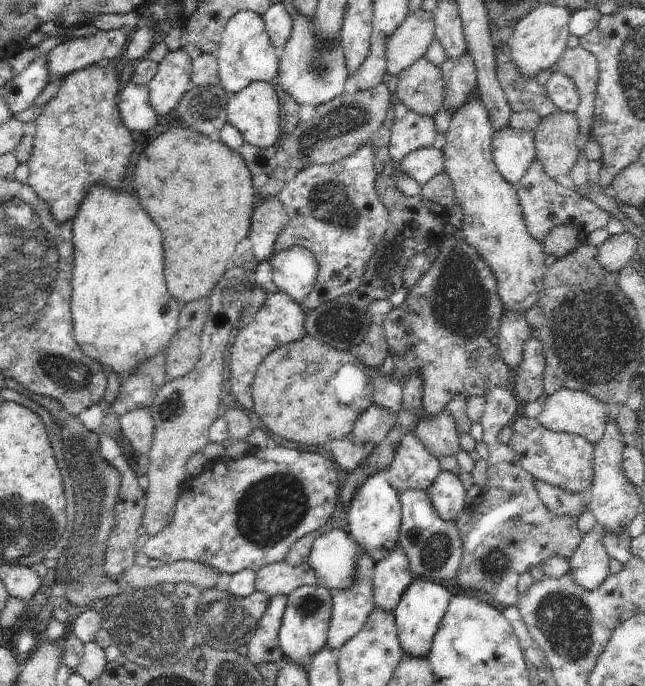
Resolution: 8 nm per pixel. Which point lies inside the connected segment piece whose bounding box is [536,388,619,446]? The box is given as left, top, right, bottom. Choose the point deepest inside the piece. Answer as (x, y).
(570, 411)

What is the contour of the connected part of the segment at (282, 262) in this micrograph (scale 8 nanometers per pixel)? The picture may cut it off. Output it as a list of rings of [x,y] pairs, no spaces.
[[[302,246],[282,249],[271,257],[272,278],[279,291],[301,304],[315,288],[319,265],[314,254]]]

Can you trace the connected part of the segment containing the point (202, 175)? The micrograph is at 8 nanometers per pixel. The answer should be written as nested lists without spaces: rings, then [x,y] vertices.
[[[172,128],[156,138],[138,158],[134,188],[142,208],[164,236],[165,282],[170,295],[182,304],[210,296],[228,270],[236,246],[249,236],[251,217],[258,204],[256,189],[244,158],[226,144],[188,128]]]

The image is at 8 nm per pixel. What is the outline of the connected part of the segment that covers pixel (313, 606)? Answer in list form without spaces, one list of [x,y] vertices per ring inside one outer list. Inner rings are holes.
[[[303,585],[296,588],[287,597],[278,636],[283,657],[287,657],[290,662],[307,669],[314,654],[318,654],[318,650],[322,650],[322,646],[327,644],[331,611],[332,592],[326,588],[318,585]]]

